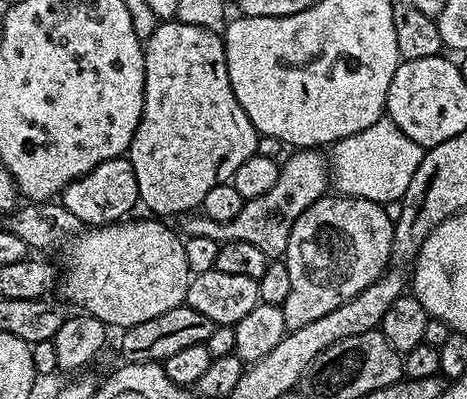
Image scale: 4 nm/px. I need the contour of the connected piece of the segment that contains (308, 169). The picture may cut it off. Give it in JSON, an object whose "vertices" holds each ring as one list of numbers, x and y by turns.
{"vertices":[[300,148,288,159,283,159,278,180,262,196,254,196,245,201,242,212,234,216,229,222,215,222,205,218,203,213,196,212,185,217,183,233,189,238,194,236,210,236,216,242,226,243,234,240,246,240,246,244,254,244,262,248,270,260,280,260,288,253,288,241,290,240,290,228,294,228,294,220,310,204,314,204,319,198,325,197,330,190,330,162,324,158,319,149]]}

